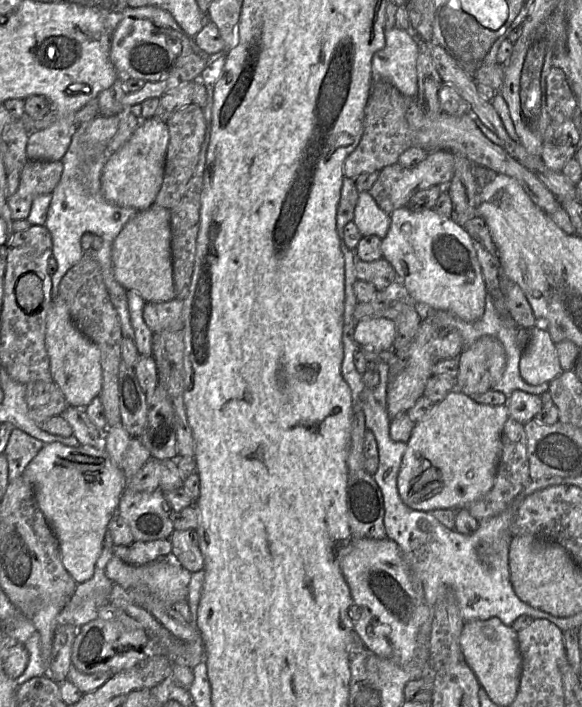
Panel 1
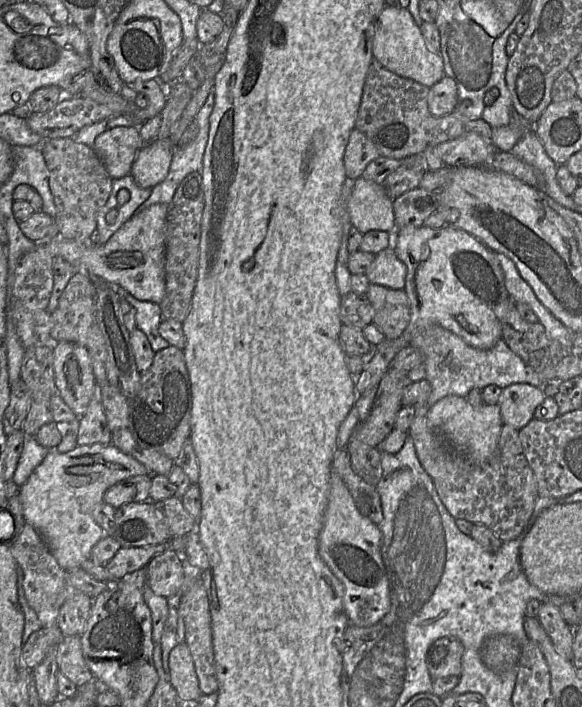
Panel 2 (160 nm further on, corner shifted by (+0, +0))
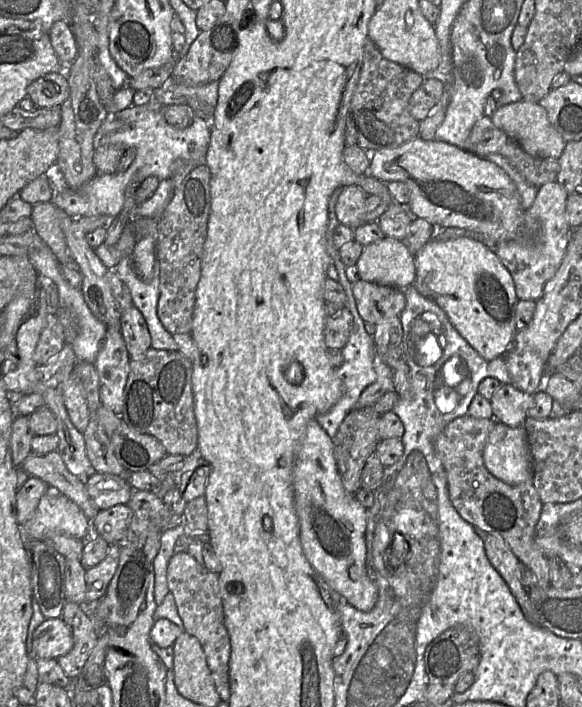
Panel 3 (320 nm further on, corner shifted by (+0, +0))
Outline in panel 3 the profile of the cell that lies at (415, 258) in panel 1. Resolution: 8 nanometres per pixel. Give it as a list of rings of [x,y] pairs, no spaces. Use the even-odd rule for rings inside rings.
[[[476,236],[440,240],[432,238],[415,255],[414,286],[426,298],[434,301],[447,315],[459,334],[486,360],[493,360],[511,347],[516,328],[515,311],[518,297],[513,279],[496,255],[494,248]]]

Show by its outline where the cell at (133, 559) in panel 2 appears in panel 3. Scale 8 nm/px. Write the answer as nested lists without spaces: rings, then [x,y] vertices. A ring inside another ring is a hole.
[[[111,544],[106,557],[96,566],[86,569],[85,602],[100,600],[106,593],[118,564],[122,544]]]

